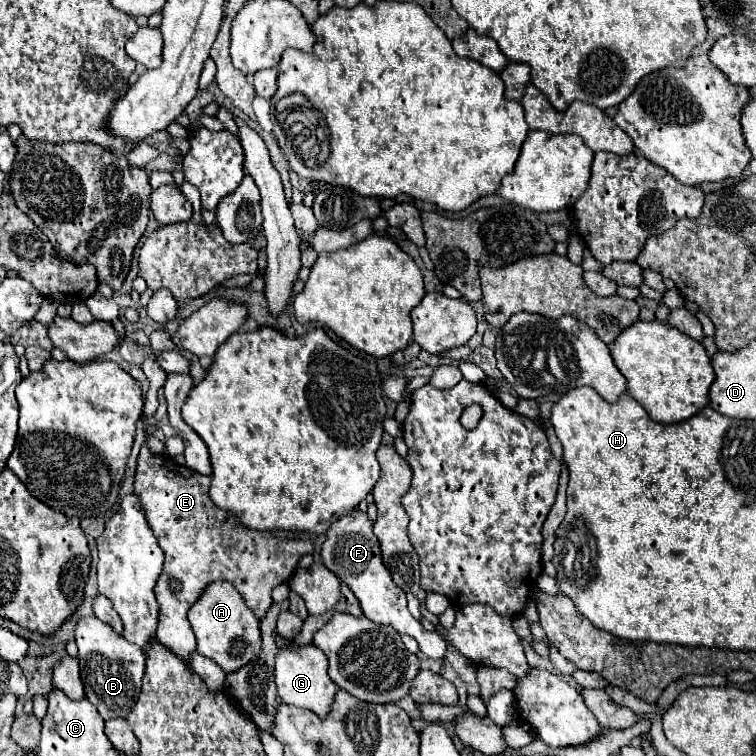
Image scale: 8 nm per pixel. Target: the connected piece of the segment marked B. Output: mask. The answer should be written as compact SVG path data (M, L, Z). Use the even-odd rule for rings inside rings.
M85 616L77 622L75 642L79 646L77 658L81 664L85 698L99 710L99 714L105 720L127 718L129 710L133 710L133 704L141 692L147 662L145 652L129 644L123 636L119 636L109 624L101 622L97 616Z

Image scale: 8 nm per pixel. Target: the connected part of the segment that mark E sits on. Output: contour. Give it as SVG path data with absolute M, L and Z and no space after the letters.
M143 444L135 470L135 494L141 500L153 536L165 552L163 574L157 580L157 600L161 602L157 640L185 662L197 650L187 610L207 584L215 580L231 582L261 620L271 606L271 590L277 584L285 584L299 568L299 560L313 552L311 540L277 538L273 532L259 532L239 524L233 514L215 506L209 498L209 486L209 476L179 466L165 454L151 454Z

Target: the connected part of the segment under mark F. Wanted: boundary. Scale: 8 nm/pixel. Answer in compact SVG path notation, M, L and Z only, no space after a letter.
M353 510L351 514L339 518L327 532L325 532L327 540L321 548L321 558L323 564L341 580L345 582L353 594L357 596L363 614L379 624L389 624L393 626L399 634L409 634L419 642L419 650L429 656L429 658L445 658L447 652L447 644L443 642L443 638L439 638L435 632L427 632L423 630L421 622L415 620L411 616L411 612L407 610L407 600L405 600L405 592L393 582L389 570L383 564L381 558L381 548L377 542L377 536L373 534L373 520L361 512L361 510Z

